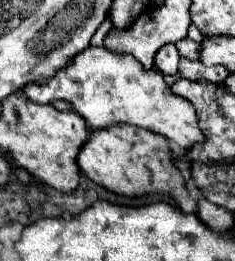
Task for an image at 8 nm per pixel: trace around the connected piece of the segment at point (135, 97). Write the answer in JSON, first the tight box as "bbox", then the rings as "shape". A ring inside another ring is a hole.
{"bbox":[22,46,204,150],"shape":[[[90,46],[54,78],[46,80],[44,84],[29,84],[22,91],[29,100],[40,104],[68,100],[90,128],[128,122],[174,140],[182,150],[188,150],[192,144],[204,140],[192,104],[180,96],[174,96],[162,74],[156,70],[144,70],[138,60],[132,60],[132,54],[118,54],[104,46]]]}

